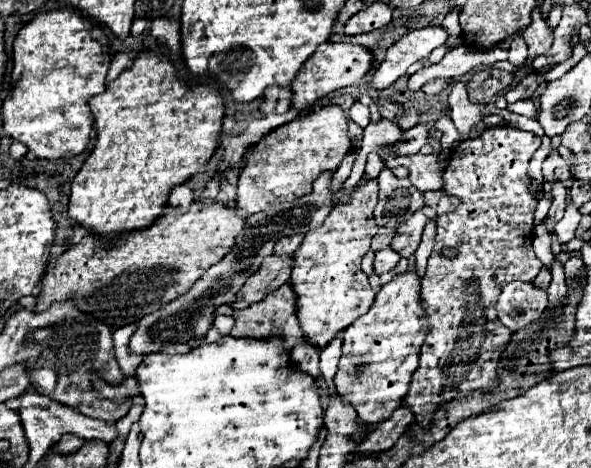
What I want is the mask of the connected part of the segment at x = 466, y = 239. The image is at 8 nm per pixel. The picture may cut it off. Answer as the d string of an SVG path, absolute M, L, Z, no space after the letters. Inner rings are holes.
M503 125L503 127L491 127L491 129L485 129L479 137L475 139L465 139L461 141L453 151L451 151L451 161L449 161L449 167L445 169L443 173L443 187L441 191L447 193L447 195L455 195L459 197L459 207L451 213L445 213L445 215L439 215L437 217L437 243L433 247L433 253L427 261L427 271L425 271L425 277L423 277L423 283L421 283L421 299L425 303L425 309L427 309L427 315L429 315L429 323L431 323L431 331L421 347L421 353L419 353L419 367L417 371L413 373L413 381L411 381L411 387L409 387L409 393L407 397L403 399L405 405L409 405L413 409L413 415L415 415L415 421L421 425L421 427L427 427L429 421L431 421L431 415L433 411L437 409L437 405L445 403L445 401L451 401L455 399L453 393L457 391L491 391L495 385L497 385L497 359L501 355L501 351L505 349L505 345L509 343L509 337L511 337L511 331L497 319L497 313L495 313L495 303L497 303L497 297L501 293L501 289L511 283L511 281L533 281L535 275L539 273L539 269L543 267L543 263L535 257L533 253L533 247L531 247L531 239L533 239L533 223L535 223L535 207L537 207L537 195L539 195L539 185L529 177L529 161L533 157L533 153L541 147L541 139L529 131L521 131L521 129L515 129L515 127L509 127L509 125ZM443 249L455 249L457 255L455 257L445 257L443 255Z

